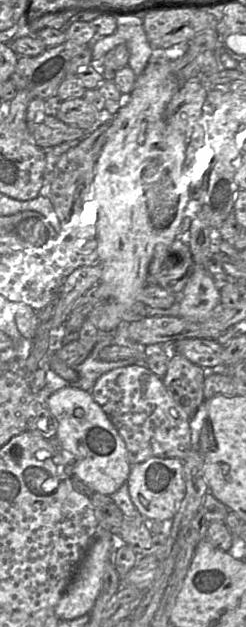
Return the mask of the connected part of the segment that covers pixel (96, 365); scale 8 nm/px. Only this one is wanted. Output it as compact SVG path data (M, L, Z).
M92 352L77 367L71 367L76 370L78 376L76 381L67 381L70 385L85 391L91 391L97 379L104 373L127 365L143 364L137 360L123 359L116 361L103 361L94 356Z

